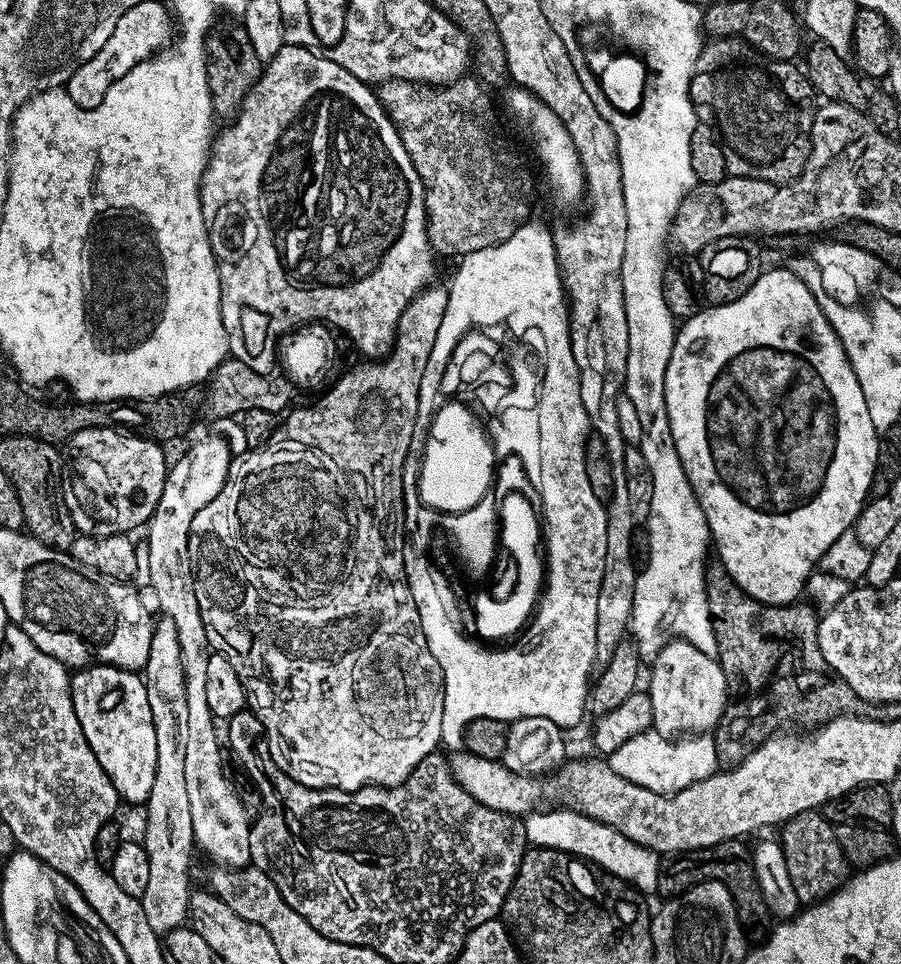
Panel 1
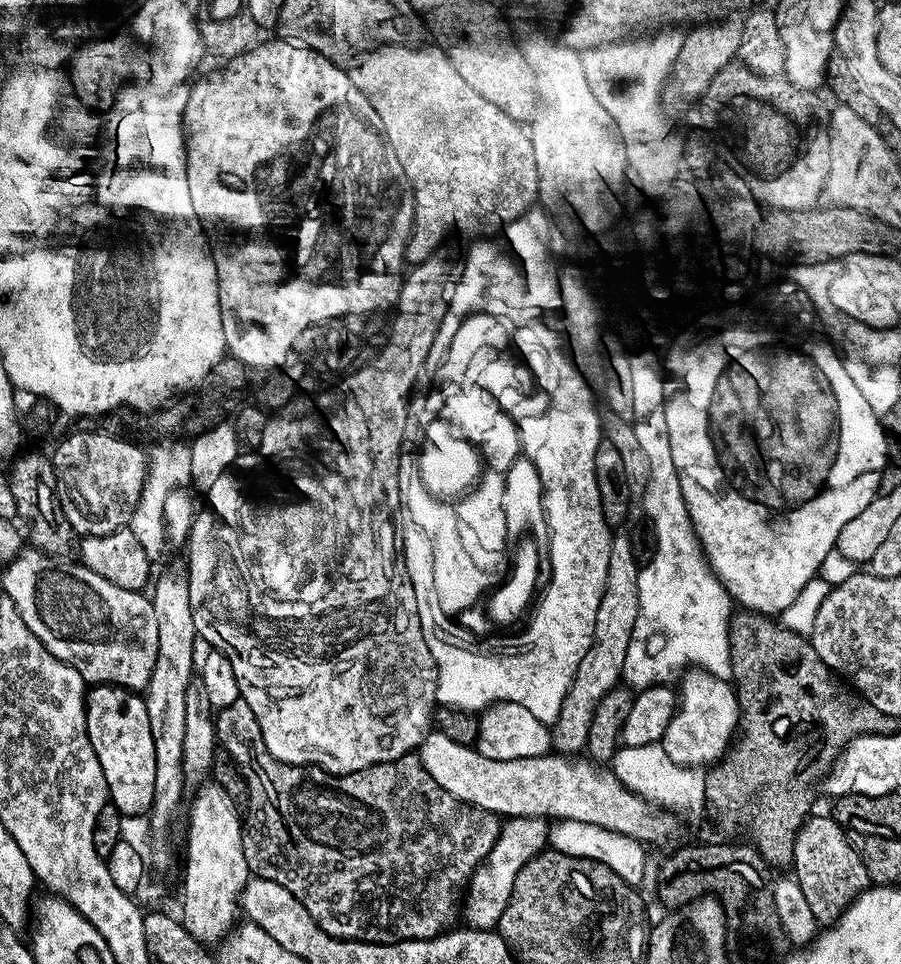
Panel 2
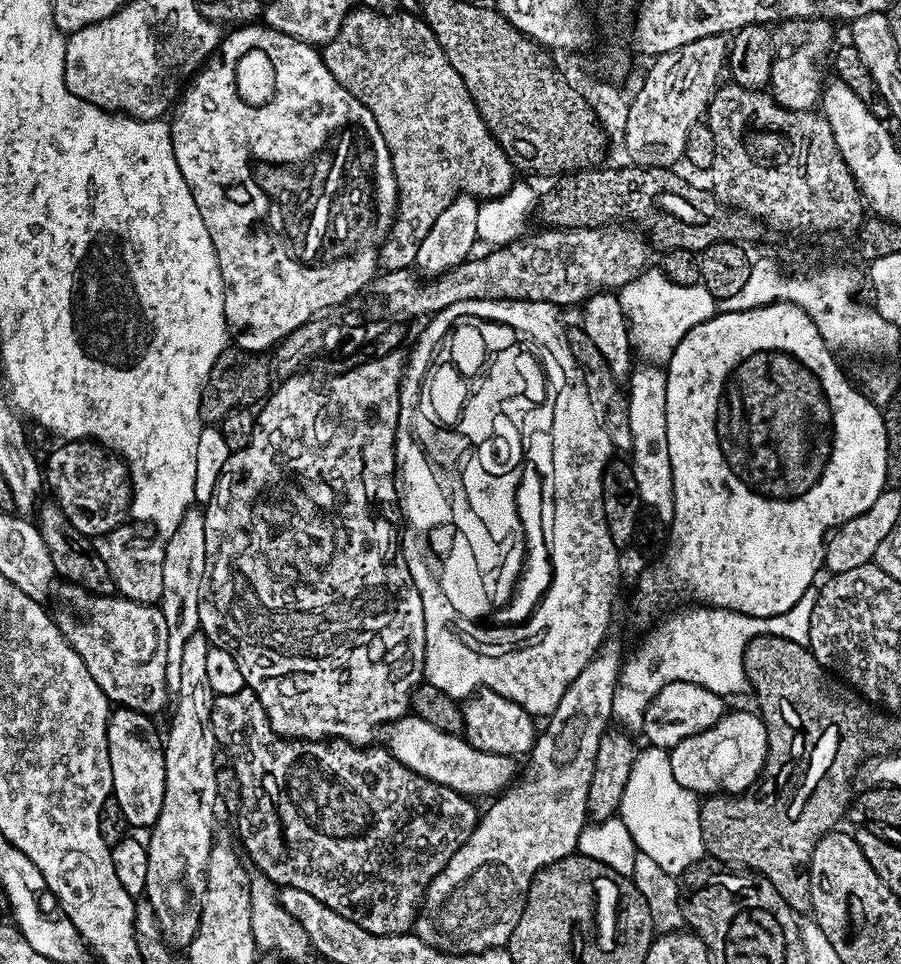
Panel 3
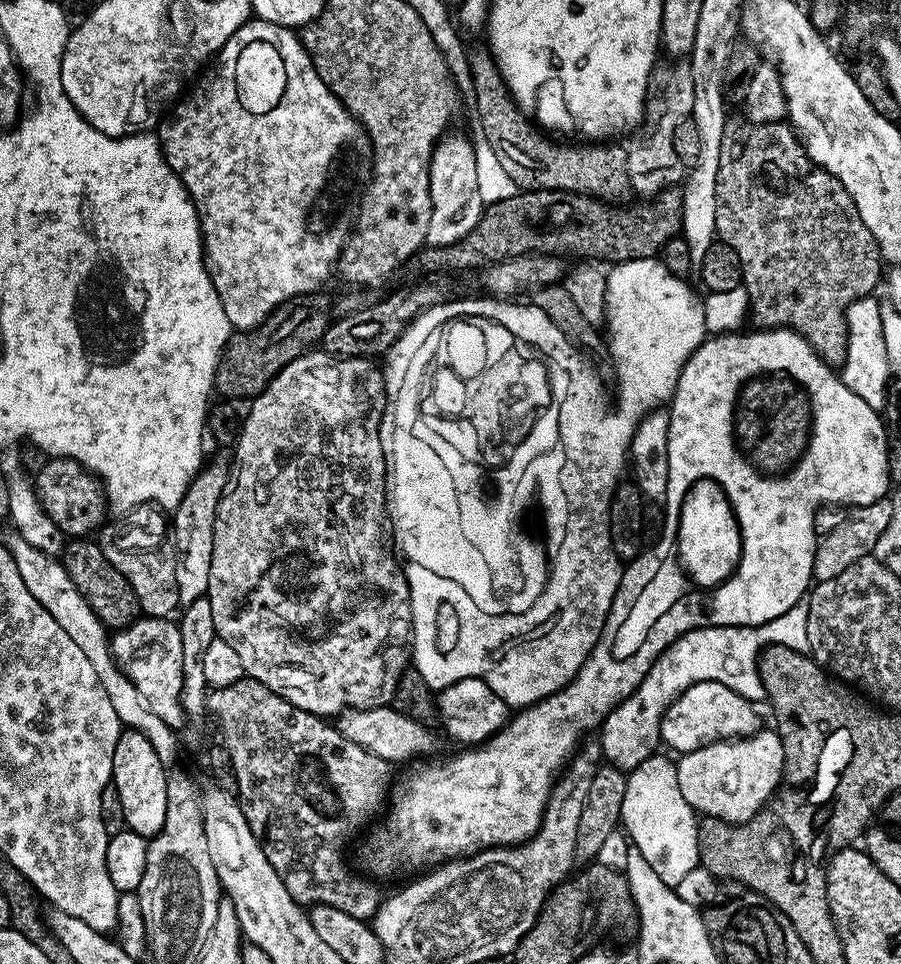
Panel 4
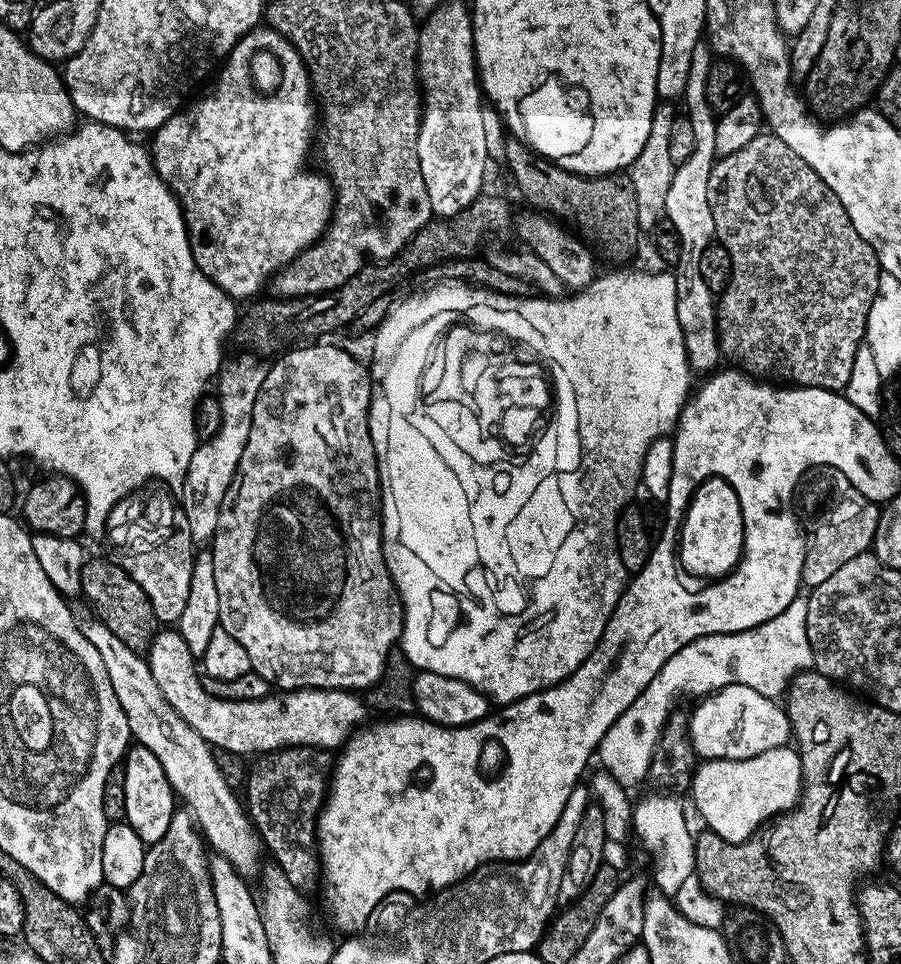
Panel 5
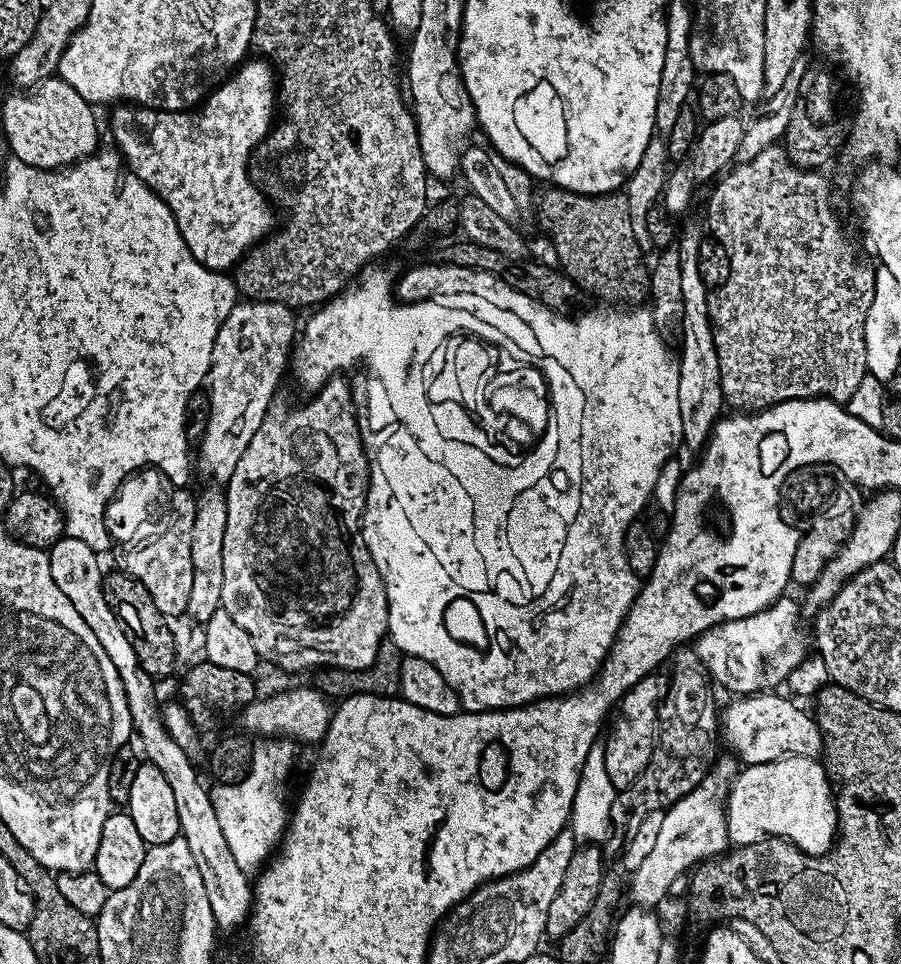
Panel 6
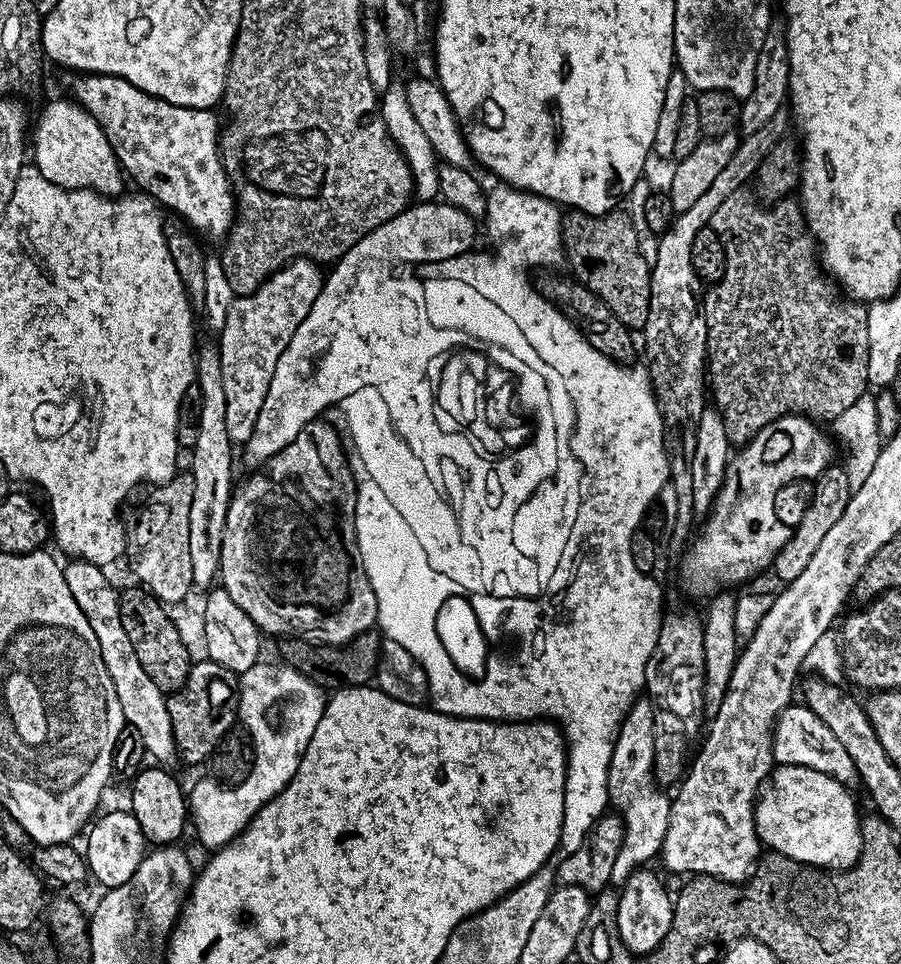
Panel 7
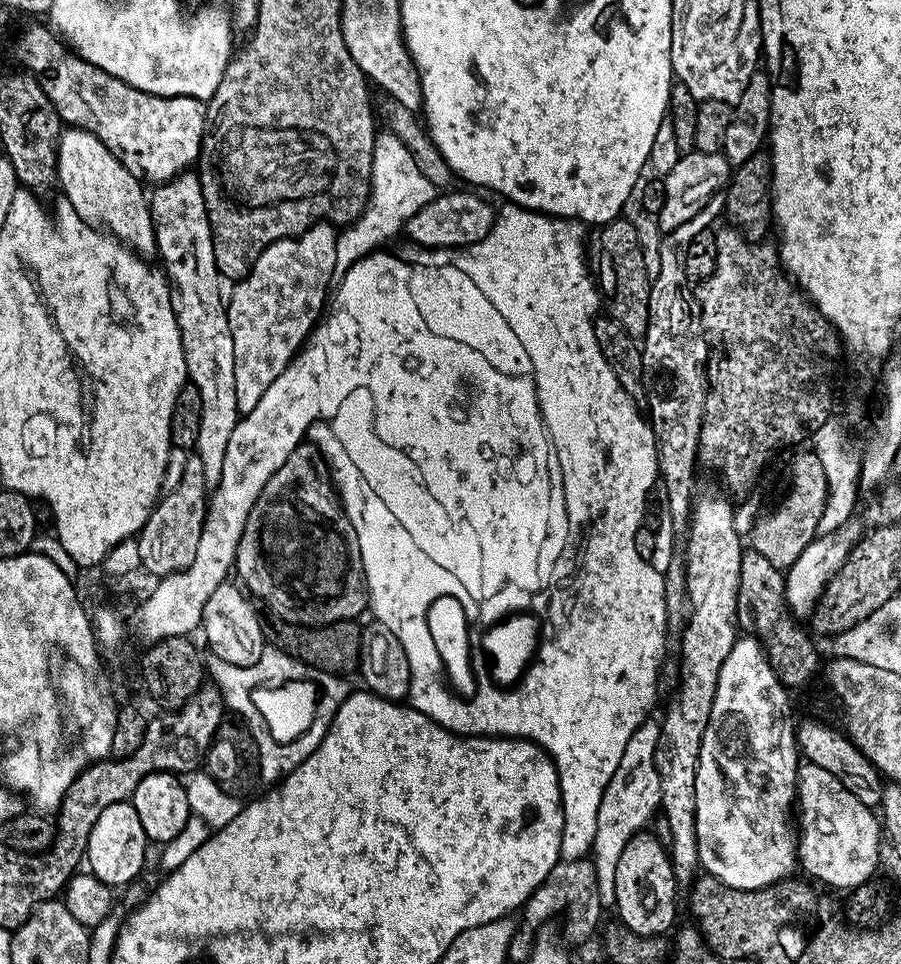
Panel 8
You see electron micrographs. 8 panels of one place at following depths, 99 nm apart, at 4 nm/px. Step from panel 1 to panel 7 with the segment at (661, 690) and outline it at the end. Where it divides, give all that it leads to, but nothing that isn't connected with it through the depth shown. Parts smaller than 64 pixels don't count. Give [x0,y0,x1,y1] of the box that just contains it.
[754,766,864,868]

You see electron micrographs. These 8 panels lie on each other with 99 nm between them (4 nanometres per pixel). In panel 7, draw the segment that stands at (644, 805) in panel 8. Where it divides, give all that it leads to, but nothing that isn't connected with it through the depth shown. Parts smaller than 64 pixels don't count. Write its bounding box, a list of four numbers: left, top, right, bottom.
[608,699,672,882]

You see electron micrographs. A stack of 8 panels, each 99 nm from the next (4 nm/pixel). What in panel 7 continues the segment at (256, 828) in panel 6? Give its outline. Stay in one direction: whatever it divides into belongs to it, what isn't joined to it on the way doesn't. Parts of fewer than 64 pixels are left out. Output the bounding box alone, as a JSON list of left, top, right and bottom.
[186,662,326,850]

